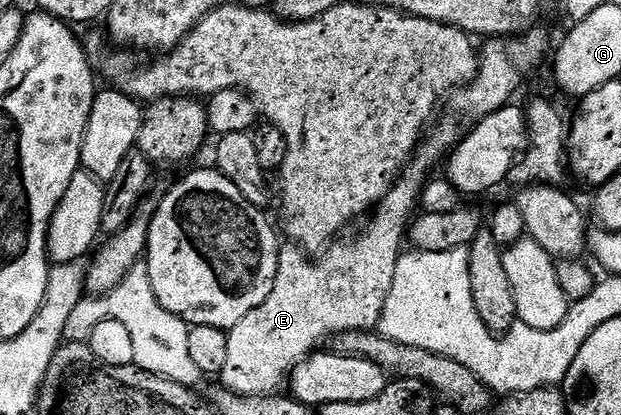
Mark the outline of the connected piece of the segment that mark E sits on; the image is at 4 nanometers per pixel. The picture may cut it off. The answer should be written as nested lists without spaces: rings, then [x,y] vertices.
[[[534,29],[520,37],[493,37],[486,43],[489,44],[485,48],[482,46],[479,51],[476,78],[453,92],[448,100],[450,111],[445,116],[442,114],[441,124],[439,119],[436,126],[424,136],[423,142],[418,146],[413,158],[409,160],[408,167],[402,171],[400,179],[394,183],[384,199],[377,204],[368,220],[370,223],[366,225],[365,232],[354,243],[334,242],[324,254],[314,259],[296,245],[285,245],[289,247],[280,248],[275,285],[271,293],[267,293],[267,301],[251,309],[251,313],[247,313],[247,317],[243,317],[239,325],[228,330],[227,365],[223,365],[221,370],[220,386],[237,395],[276,395],[286,386],[291,372],[304,359],[314,354],[320,348],[317,346],[324,339],[332,340],[348,331],[371,331],[380,324],[383,305],[387,305],[387,293],[391,293],[391,281],[395,281],[395,265],[403,254],[401,242],[406,242],[407,228],[415,215],[413,210],[418,210],[422,191],[427,180],[434,174],[433,166],[441,158],[442,162],[452,152],[453,148],[461,142],[467,129],[480,123],[491,113],[510,106],[514,102],[513,94],[520,89],[525,74],[535,70],[545,55],[545,35],[540,29]]]

